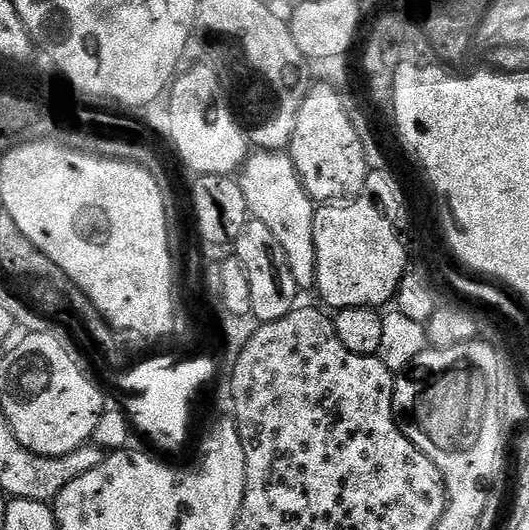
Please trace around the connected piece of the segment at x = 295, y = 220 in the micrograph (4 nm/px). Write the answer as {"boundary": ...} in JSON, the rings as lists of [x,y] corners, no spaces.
{"boundary":[[[274,150],[252,153],[243,164],[238,183],[245,192],[250,217],[265,224],[265,228],[277,236],[277,244],[281,244],[285,260],[289,260],[293,280],[297,280],[300,291],[314,291],[317,252],[313,244],[313,220],[317,206],[305,192],[297,168],[291,163],[290,153]]]}

